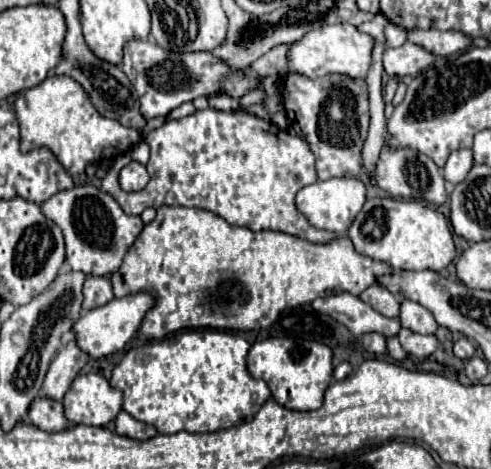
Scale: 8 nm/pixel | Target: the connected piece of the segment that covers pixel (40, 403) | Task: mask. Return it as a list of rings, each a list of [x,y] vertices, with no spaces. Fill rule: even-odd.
[[[39,395],[29,407],[29,419],[43,431],[61,431],[69,427],[69,421],[63,415],[61,401]]]

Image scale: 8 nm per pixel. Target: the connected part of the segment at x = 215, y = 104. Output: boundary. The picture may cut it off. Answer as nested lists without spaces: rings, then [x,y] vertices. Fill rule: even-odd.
[[[219,95],[219,99],[211,99],[209,107],[215,111],[237,111],[239,103],[235,99],[227,99],[227,95]]]

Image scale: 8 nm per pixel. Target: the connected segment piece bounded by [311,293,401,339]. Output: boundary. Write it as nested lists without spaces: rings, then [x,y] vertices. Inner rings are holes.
[[[351,293],[315,299],[311,305],[317,313],[327,313],[339,323],[343,323],[355,337],[363,337],[365,333],[381,333],[383,337],[391,339],[397,337],[401,331],[399,317],[389,319],[377,313],[375,309],[367,307],[367,303],[363,303],[359,297]]]

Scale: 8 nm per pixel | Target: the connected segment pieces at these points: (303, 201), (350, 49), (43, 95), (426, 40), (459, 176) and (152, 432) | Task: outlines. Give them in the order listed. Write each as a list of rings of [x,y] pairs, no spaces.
[[[333,177],[333,179],[317,181],[313,185],[303,187],[297,193],[295,203],[297,203],[297,209],[309,219],[311,225],[333,231],[333,233],[347,233],[347,229],[351,227],[351,223],[355,221],[357,213],[365,203],[365,195],[367,195],[367,189],[363,181],[355,177]]]
[[[337,23],[309,31],[299,41],[295,41],[287,51],[287,69],[289,73],[301,73],[305,77],[323,77],[323,75],[347,75],[353,79],[365,79],[371,65],[373,39],[365,33],[359,33],[357,27],[349,23]]]
[[[53,75],[25,91],[15,101],[15,113],[21,127],[21,151],[27,153],[37,147],[51,149],[71,177],[81,175],[87,163],[113,159],[137,145],[131,139],[131,129],[123,127],[117,119],[103,117],[93,107],[89,93],[71,77]]]
[[[439,29],[409,31],[407,41],[421,45],[425,51],[437,57],[449,57],[457,51],[465,51],[467,47],[471,47],[471,37],[457,31],[439,31]]]
[[[459,149],[453,151],[445,163],[445,179],[453,185],[459,185],[463,179],[467,179],[471,167],[473,167],[473,151],[471,149]]]
[[[121,411],[115,419],[115,427],[117,427],[117,433],[119,435],[125,435],[125,437],[131,437],[131,439],[151,439],[157,435],[157,429],[147,425],[147,423],[141,423],[137,419],[133,419],[129,413]]]

